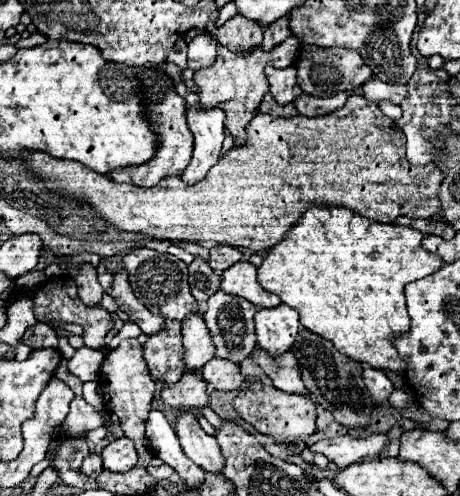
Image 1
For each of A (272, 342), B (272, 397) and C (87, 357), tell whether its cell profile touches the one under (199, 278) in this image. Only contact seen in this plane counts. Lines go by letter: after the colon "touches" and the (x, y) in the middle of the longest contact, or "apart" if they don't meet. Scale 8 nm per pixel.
A: apart
B: apart
C: apart

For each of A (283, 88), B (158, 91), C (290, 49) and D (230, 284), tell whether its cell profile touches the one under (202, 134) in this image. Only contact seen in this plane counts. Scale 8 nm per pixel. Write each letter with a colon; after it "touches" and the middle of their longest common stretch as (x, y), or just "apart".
A: apart
B: touches (192, 143)
C: touches (222, 110)
D: apart

